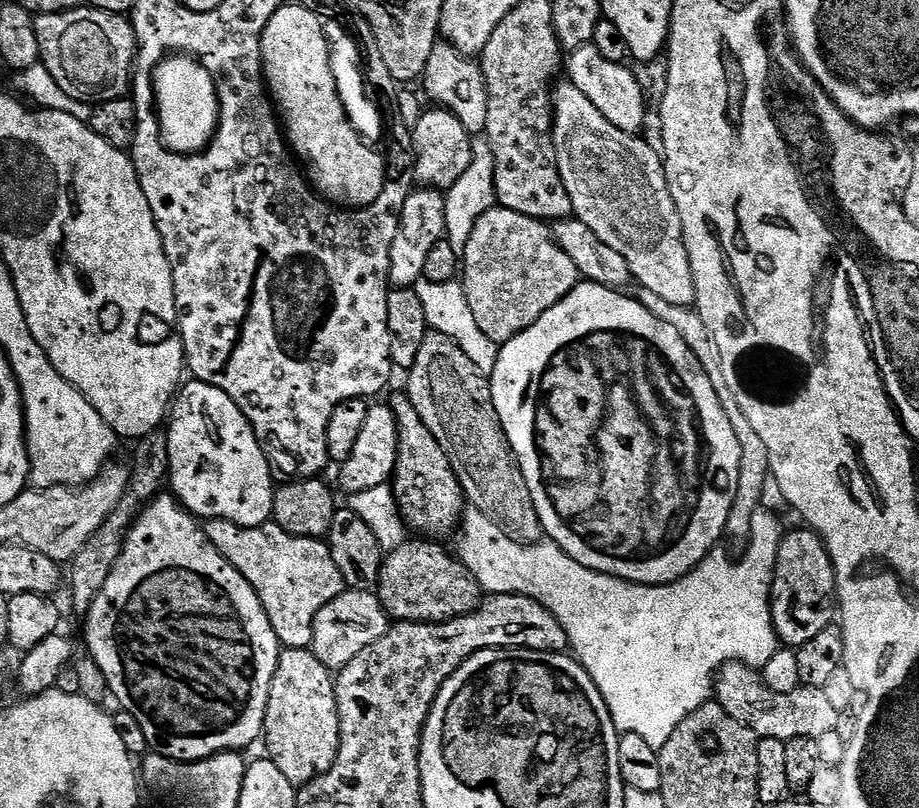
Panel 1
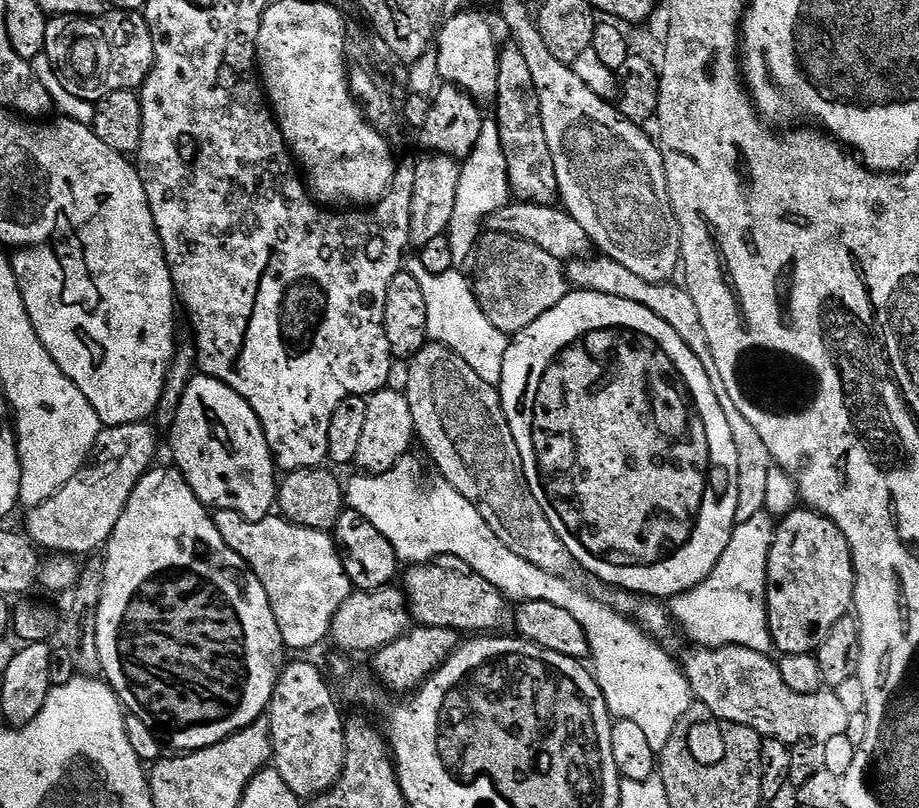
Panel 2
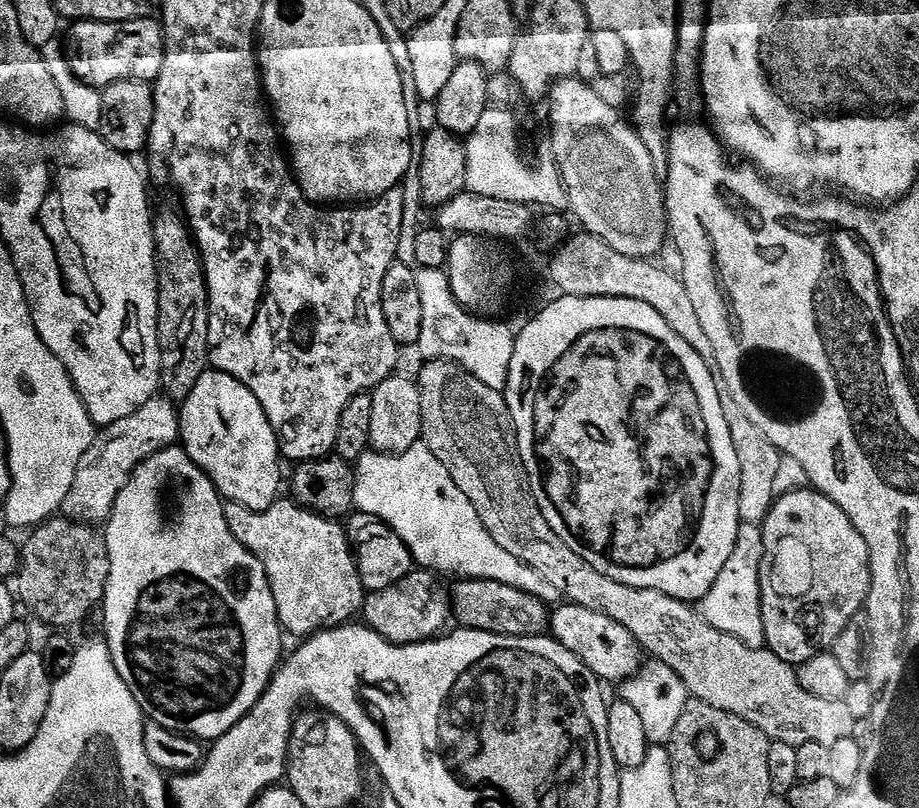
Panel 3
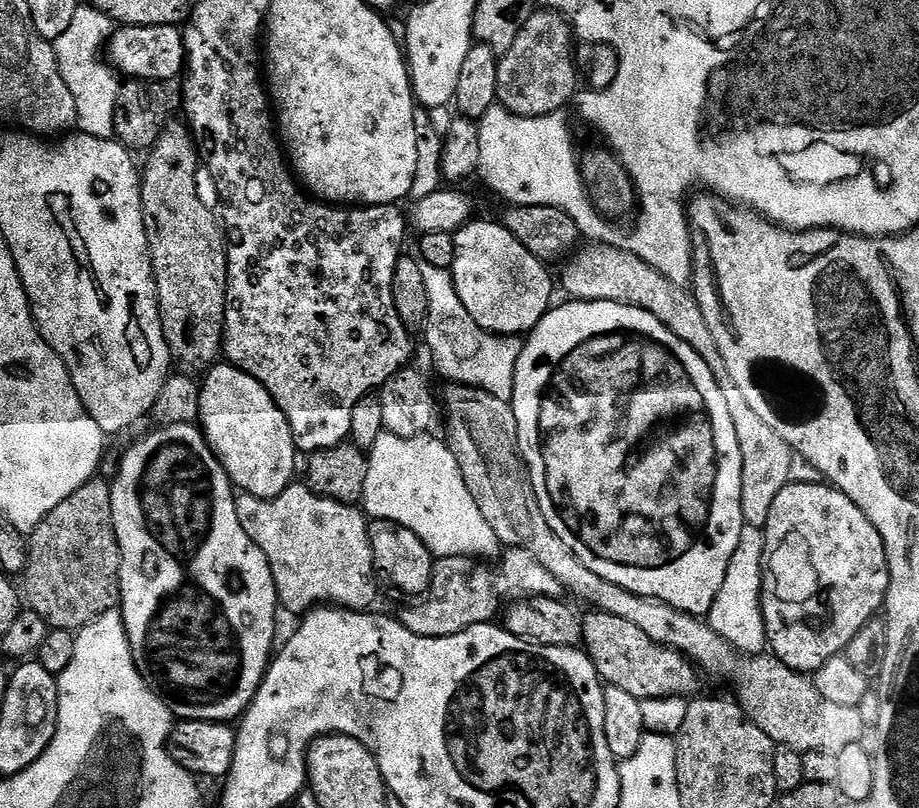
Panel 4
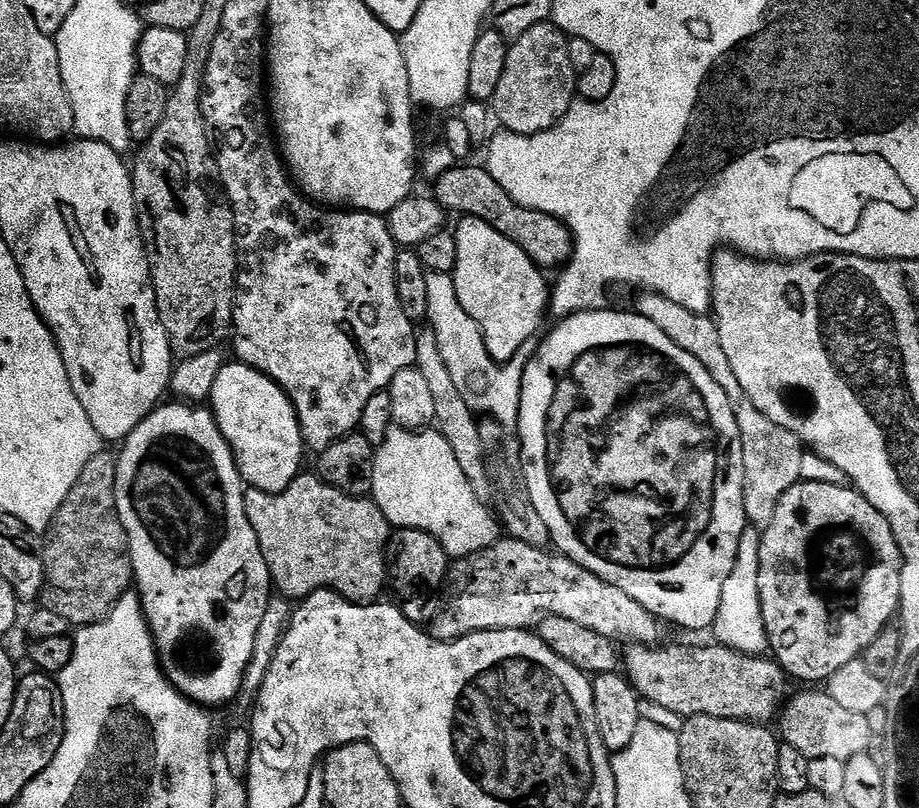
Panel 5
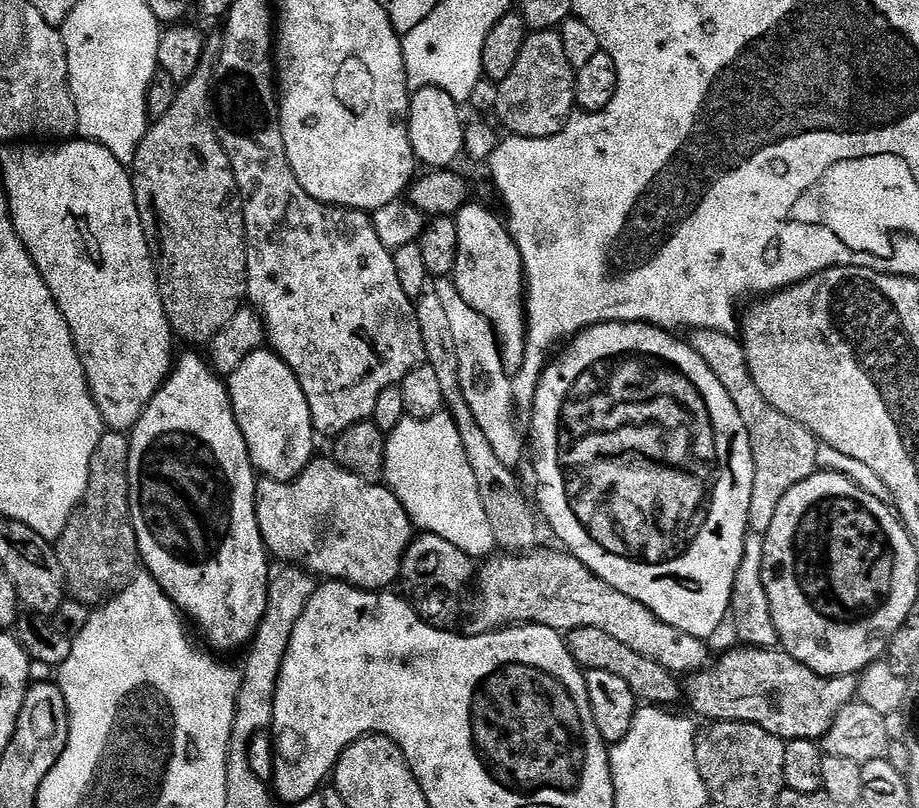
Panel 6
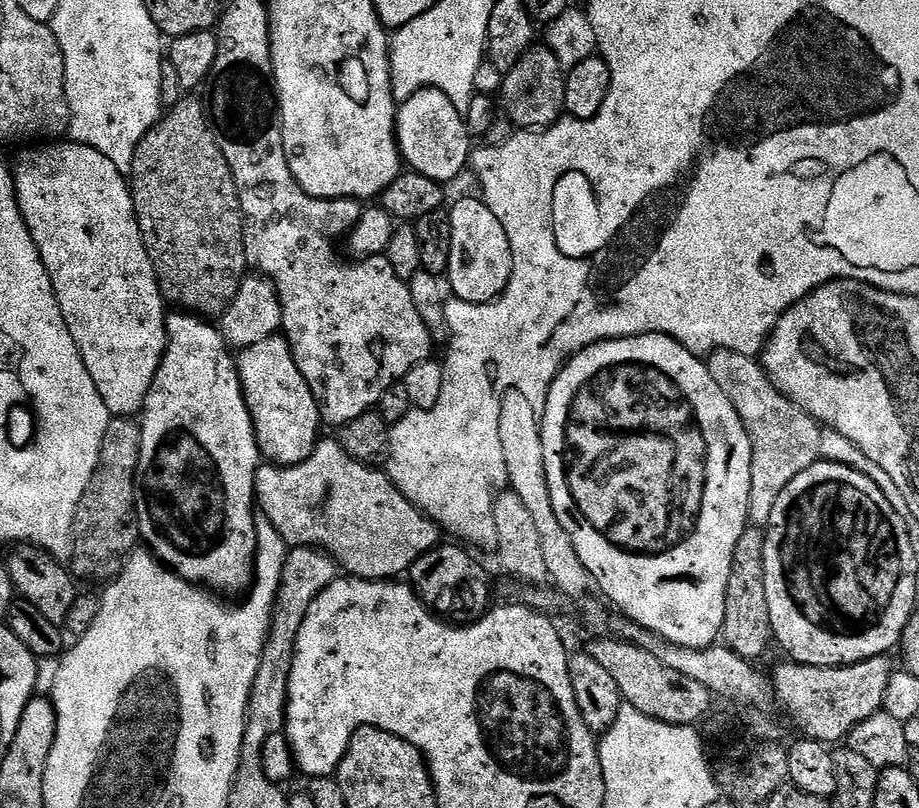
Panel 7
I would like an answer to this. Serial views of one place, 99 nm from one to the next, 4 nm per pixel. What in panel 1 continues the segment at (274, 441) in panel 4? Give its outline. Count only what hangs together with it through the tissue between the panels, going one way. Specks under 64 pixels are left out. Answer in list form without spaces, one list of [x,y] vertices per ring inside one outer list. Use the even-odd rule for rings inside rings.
[[[195,378],[189,381],[177,391],[166,424],[171,495],[184,511],[201,521],[229,520],[243,528],[269,523],[274,491],[269,453],[258,442],[252,423],[238,410],[230,394]]]

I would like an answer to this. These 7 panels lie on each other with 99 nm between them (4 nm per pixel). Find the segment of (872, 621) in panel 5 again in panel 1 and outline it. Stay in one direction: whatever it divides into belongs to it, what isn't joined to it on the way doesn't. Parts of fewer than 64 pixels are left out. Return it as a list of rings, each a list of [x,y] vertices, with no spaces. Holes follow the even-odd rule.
[[[800,526],[797,532],[785,531],[778,546],[776,568],[772,571],[772,624],[776,627],[779,643],[795,650],[810,642],[810,638],[814,638],[821,630],[826,630],[826,626],[834,620],[835,598],[834,566],[820,535],[804,526]]]

